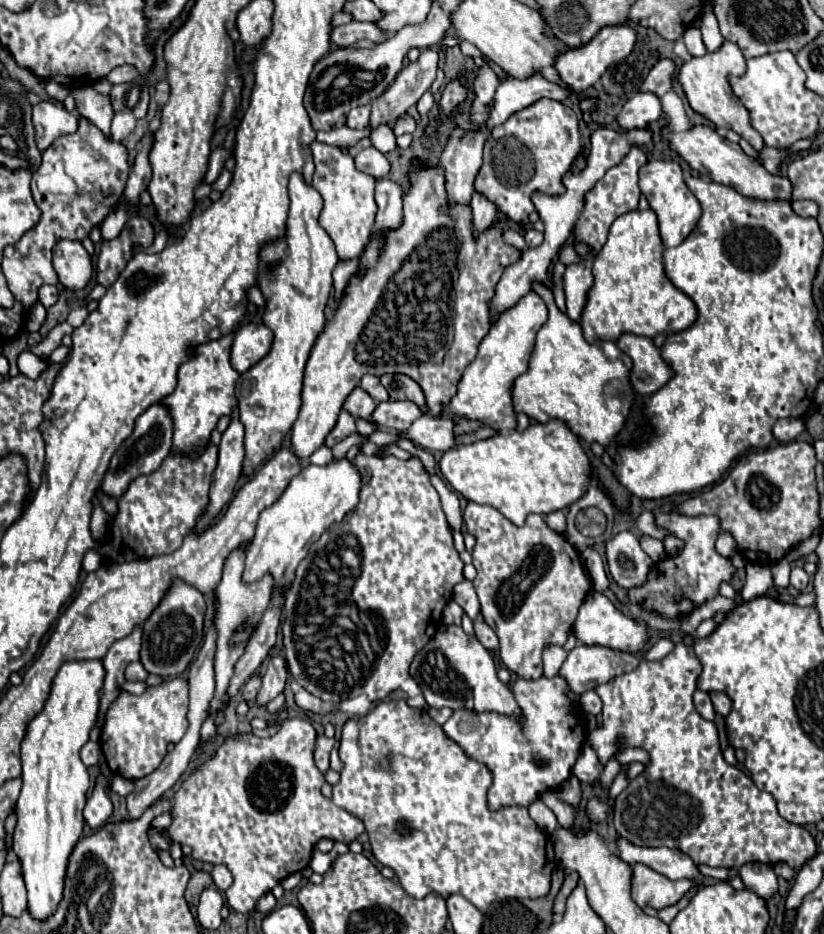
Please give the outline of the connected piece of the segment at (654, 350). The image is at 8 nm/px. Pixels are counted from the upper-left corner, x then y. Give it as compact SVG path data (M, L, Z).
M624 333L616 345L632 359L632 387L640 395L652 395L662 389L672 377L674 371L662 359L660 349L648 337L638 337L632 333Z

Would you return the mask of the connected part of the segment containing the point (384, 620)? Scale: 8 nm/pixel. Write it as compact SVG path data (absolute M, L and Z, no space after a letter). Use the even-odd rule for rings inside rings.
M362 451L352 461L358 473L362 473L360 503L342 523L332 527L330 533L334 539L340 537L342 531L350 531L350 535L356 537L362 549L362 579L340 579L338 573L324 571L320 553L310 553L298 565L296 581L286 593L280 625L284 657L294 681L326 703L338 703L358 695L368 695L368 699L376 703L396 691L410 677L410 661L432 637L432 617L442 617L442 609L452 599L454 585L464 581L464 563L454 549L450 525L424 463L416 455L404 461L374 455L368 457ZM340 633L348 635L356 643L356 651L354 661L348 655L342 659L344 663L338 663L340 667L336 667L336 659L330 655L330 639Z

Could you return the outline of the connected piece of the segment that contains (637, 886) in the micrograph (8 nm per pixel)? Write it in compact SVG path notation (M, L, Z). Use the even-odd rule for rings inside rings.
M642 863L634 865L632 873L634 873L632 897L640 907L646 907L646 905L650 905L654 909L670 907L670 905L678 903L682 899L682 895L694 885L692 879L672 881Z

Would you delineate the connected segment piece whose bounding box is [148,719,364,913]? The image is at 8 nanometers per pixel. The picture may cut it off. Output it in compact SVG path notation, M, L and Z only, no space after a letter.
M286 719L280 731L268 739L260 739L252 733L226 735L214 755L198 765L172 795L170 827L164 831L148 829L152 849L158 853L168 851L170 843L190 845L194 849L194 859L212 865L226 865L234 875L234 883L226 889L228 905L238 913L252 911L256 901L284 877L308 867L312 849L320 839L326 837L350 843L364 831L364 823L358 817L346 813L320 793L324 775L314 765L314 741L316 731L310 721L304 719Z

